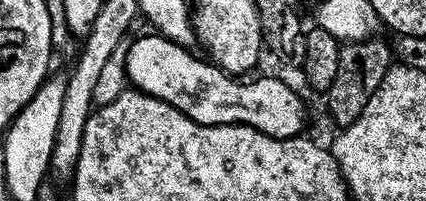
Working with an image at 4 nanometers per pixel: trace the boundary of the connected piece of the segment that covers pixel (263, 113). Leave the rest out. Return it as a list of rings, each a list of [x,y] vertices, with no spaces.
[[[148,32],[142,38],[137,38],[133,43],[128,43],[125,52],[125,77],[136,89],[140,90],[143,94],[150,94],[159,100],[163,100],[167,104],[171,104],[179,112],[183,112],[183,116],[187,116],[191,120],[195,120],[204,126],[250,126],[259,132],[263,132],[272,138],[295,138],[302,133],[301,130],[305,126],[305,102],[288,86],[285,82],[280,82],[277,78],[257,78],[254,82],[241,82],[245,80],[238,80],[236,77],[230,76],[221,69],[220,66],[214,66],[212,61],[206,60],[204,57],[196,58],[192,53],[194,52],[188,46],[180,46],[175,44],[170,38],[165,38],[163,35],[156,32]]]

